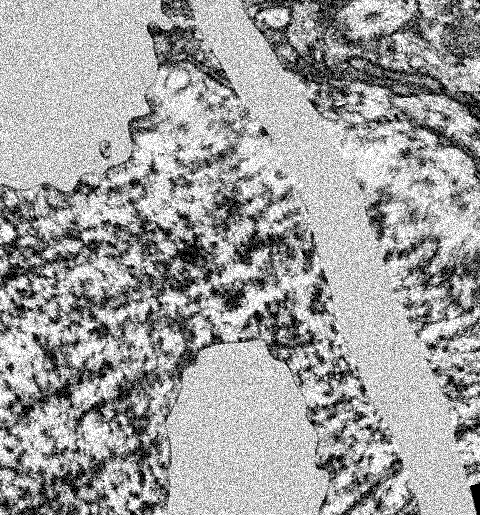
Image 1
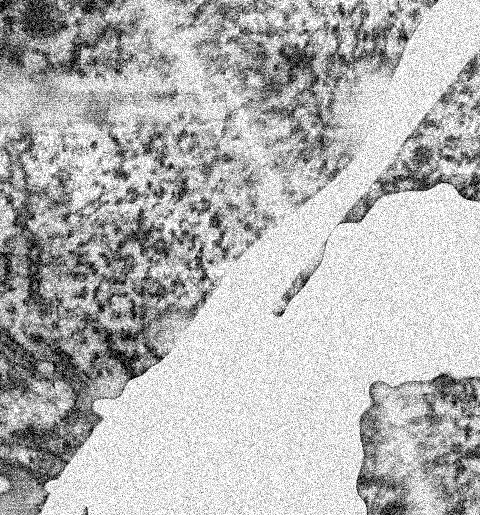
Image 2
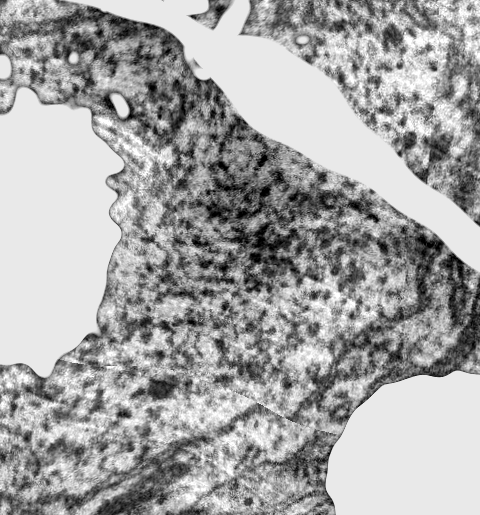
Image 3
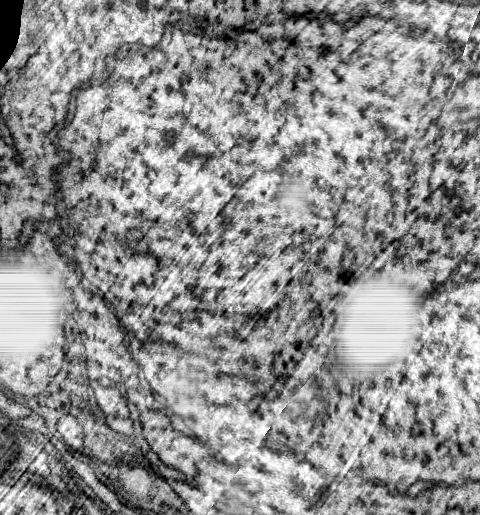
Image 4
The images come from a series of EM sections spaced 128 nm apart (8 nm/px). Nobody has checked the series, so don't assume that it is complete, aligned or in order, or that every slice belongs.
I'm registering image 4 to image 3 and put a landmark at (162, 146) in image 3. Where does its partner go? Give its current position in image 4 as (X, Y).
(339, 147)

